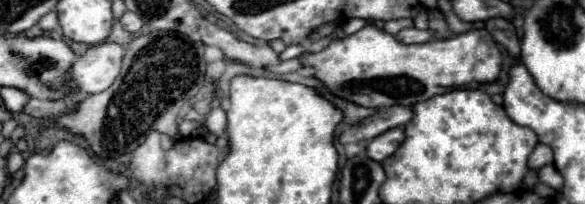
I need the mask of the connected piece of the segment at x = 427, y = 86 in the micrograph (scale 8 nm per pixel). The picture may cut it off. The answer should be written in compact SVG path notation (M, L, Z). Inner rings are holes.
M366 26L352 36L346 36L344 40L330 42L330 46L318 54L302 54L298 60L304 66L316 68L316 78L320 78L332 94L346 98L360 106L370 106L370 108L384 108L384 106L394 106L394 104L412 106L436 94L442 94L446 90L462 88L470 82L480 82L480 84L494 82L502 66L502 54L494 38L488 34L488 30L468 30L454 38L430 40L424 44L402 44L394 36L382 32L376 26Z

